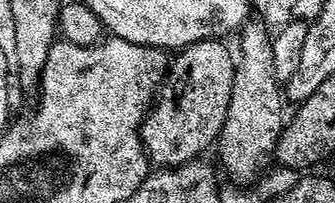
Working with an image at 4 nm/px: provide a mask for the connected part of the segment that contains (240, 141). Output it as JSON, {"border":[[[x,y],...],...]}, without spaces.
{"border":[[[250,19],[241,26],[241,57],[236,58],[231,83],[231,103],[227,107],[227,119],[221,128],[221,136],[215,142],[220,168],[237,185],[253,181],[261,168],[274,156],[277,140],[283,128],[281,101],[283,85],[273,74],[271,67],[271,33],[261,19]]]}

